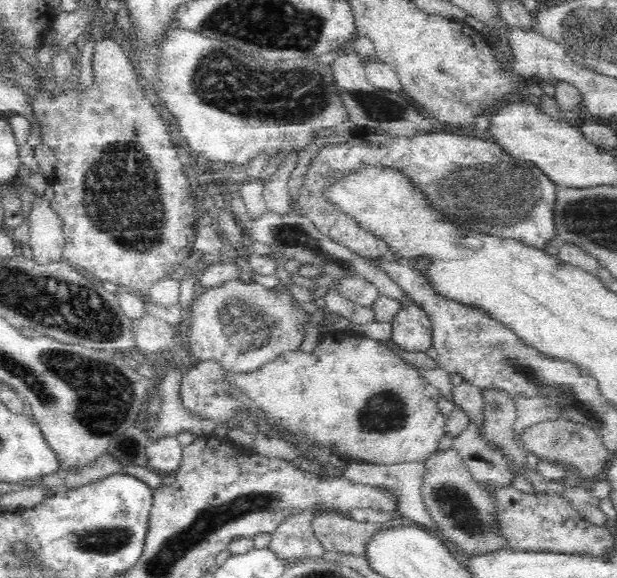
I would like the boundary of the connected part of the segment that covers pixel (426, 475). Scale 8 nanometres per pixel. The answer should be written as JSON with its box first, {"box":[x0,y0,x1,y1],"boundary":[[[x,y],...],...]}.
{"box":[421,446,508,555],"boundary":[[[451,446],[449,450],[435,450],[423,460],[423,478],[421,478],[421,497],[423,503],[431,515],[431,520],[437,525],[437,533],[443,540],[451,540],[457,544],[463,552],[471,555],[485,555],[499,550],[508,550],[508,542],[501,532],[498,523],[498,506],[492,495],[491,489],[483,487],[470,473],[467,463],[462,460],[460,454]]]}

